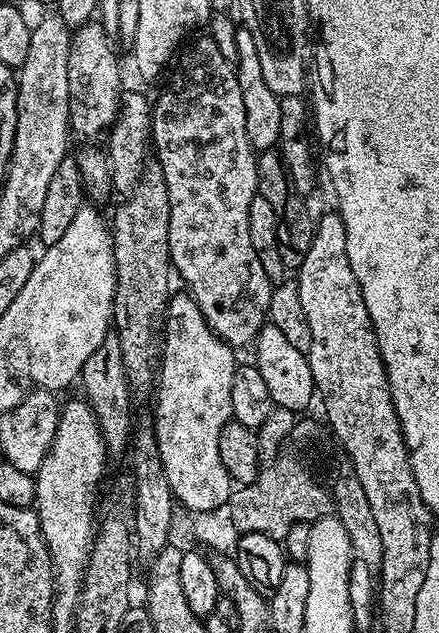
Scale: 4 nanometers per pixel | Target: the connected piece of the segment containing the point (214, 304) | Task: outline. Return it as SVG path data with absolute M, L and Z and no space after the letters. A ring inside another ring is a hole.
M210 37L204 39L192 38L186 44L185 50L178 56L179 68L175 71L175 76L171 79L171 84L164 89L153 103L151 113L151 142L154 150L159 150L157 162L159 168L163 170L165 185L169 193L169 253L171 254L171 266L183 278L183 283L189 294L197 301L205 321L213 329L213 333L223 342L229 344L233 349L240 349L246 345L254 344L259 330L263 324L268 322L269 301L273 284L269 277L265 277L265 269L261 269L261 257L257 257L257 249L253 249L253 241L249 241L249 205L253 205L253 197L259 190L259 159L257 152L252 147L249 137L245 133L245 100L241 97L241 85L237 81L235 65L225 61L224 54L217 49L217 45Z

